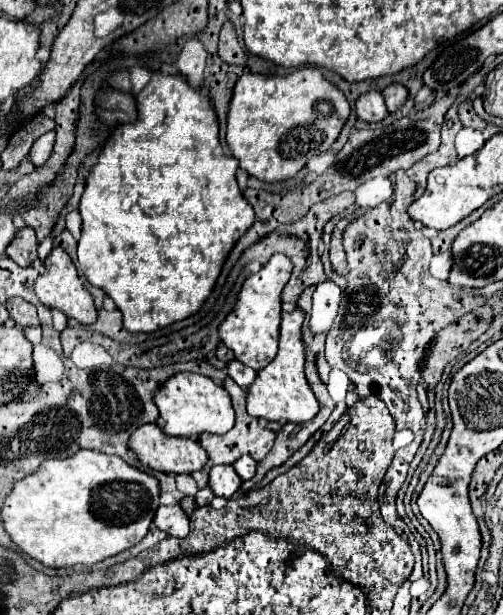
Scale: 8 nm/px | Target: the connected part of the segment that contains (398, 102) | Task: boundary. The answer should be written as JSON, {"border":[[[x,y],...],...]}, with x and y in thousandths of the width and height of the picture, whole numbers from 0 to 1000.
{"border":[[[775,137],[775,140],[767,140],[763,146],[759,146],[759,153],[763,153],[763,159],[767,159],[767,176],[771,176],[771,182],[787,182],[803,166],[807,166],[807,159],[811,159],[811,146],[799,140],[799,137]]]}

